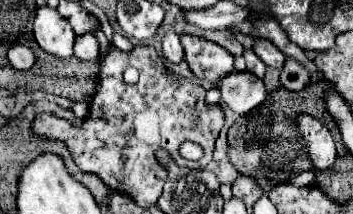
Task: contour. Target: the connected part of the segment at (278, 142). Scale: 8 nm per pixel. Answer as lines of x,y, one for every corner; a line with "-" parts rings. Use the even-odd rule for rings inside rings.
313,82
313,84
307,84
299,92
289,92
285,88
277,88
267,96
267,100
261,106
257,106
249,114
241,116
229,128
227,158
239,174
249,176
255,182
257,182
257,178
269,178
271,182
279,184
279,182
285,182
291,176
297,176
311,168
307,152
301,148
301,142
297,142
297,136
293,132
293,120
297,114
307,112
317,120
333,124
333,120
327,116
327,110
323,106
321,86
323,86
321,82

